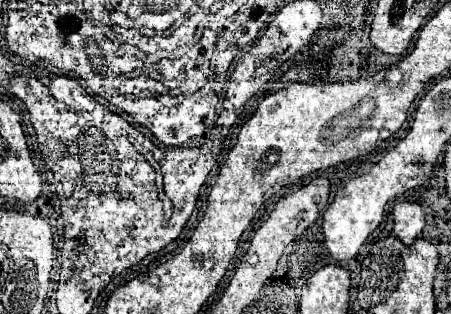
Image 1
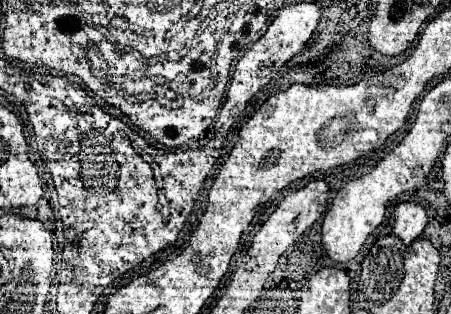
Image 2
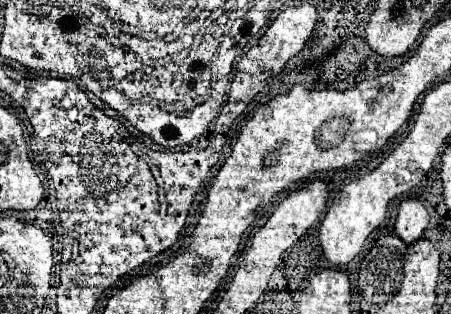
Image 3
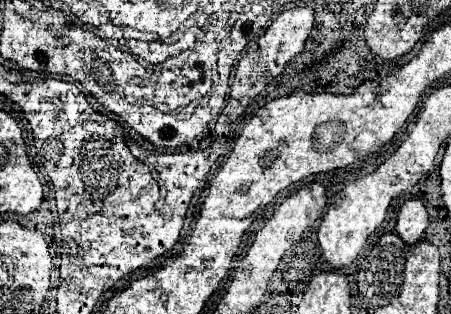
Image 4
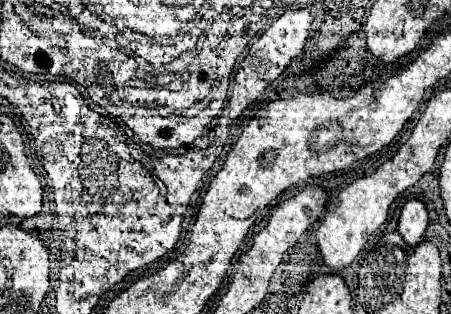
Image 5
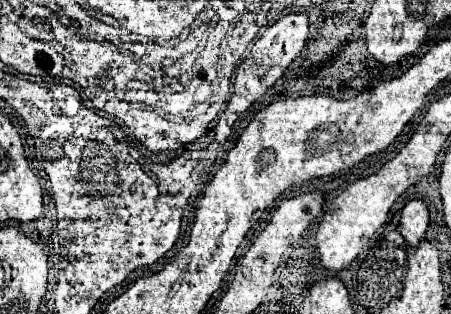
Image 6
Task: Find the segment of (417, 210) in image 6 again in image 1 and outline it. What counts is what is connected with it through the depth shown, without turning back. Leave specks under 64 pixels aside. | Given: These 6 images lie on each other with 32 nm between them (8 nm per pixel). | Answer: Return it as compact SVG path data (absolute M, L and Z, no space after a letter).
M400 202L394 208L394 234L404 244L412 244L424 228L424 210L418 204Z

